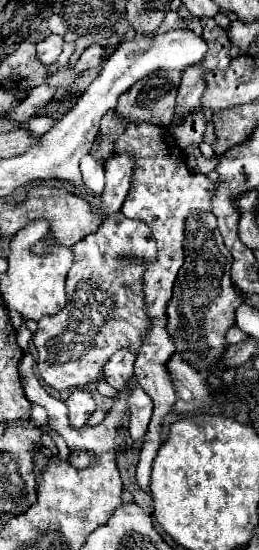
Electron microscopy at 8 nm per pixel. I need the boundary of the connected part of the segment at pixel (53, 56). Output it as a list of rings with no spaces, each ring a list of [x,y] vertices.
[[[50,35],[50,37],[46,37],[44,41],[40,41],[40,43],[36,45],[38,59],[40,59],[44,65],[56,63],[58,55],[62,53],[62,45],[64,45],[64,39],[62,39],[60,35]]]

